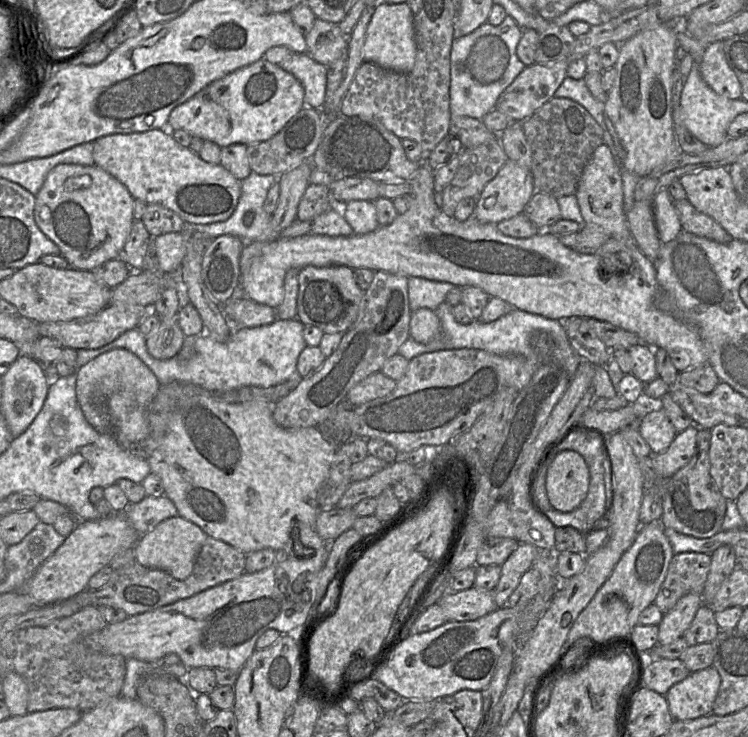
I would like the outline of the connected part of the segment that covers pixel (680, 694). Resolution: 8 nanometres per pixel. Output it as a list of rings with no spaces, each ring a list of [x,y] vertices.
[[[714,667],[691,672],[665,694],[674,720],[691,720],[712,714],[721,678]]]

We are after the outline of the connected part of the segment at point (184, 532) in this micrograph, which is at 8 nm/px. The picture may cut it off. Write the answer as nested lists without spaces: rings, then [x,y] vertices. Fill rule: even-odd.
[[[177,515],[160,522],[152,531],[141,535],[135,544],[135,559],[145,567],[164,570],[178,580],[188,578],[208,535],[193,522]]]

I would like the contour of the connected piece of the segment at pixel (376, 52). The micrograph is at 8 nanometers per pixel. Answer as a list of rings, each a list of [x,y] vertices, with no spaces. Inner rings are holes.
[[[378,2],[368,25],[363,47],[364,62],[373,63],[397,73],[409,73],[415,66],[416,56],[414,17],[410,6],[407,3]]]

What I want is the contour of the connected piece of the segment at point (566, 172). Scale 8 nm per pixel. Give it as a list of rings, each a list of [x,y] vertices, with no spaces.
[[[556,97],[520,124],[531,148],[531,173],[536,192],[555,198],[575,194],[587,162],[597,147],[604,144],[601,126],[579,103]]]

